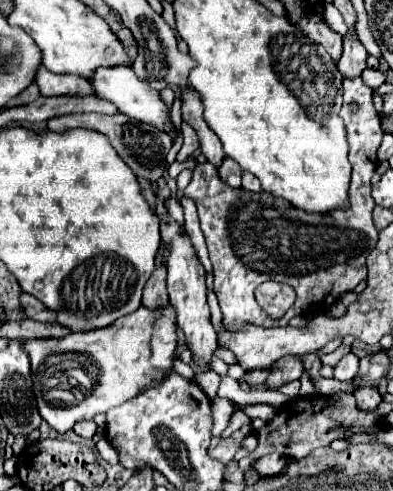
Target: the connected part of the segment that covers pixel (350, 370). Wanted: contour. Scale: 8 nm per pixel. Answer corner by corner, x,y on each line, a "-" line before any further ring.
347,353
347,355
337,363
333,377
339,379
339,381
351,381
351,379
355,379
357,371
359,371
359,357
357,357
355,353

